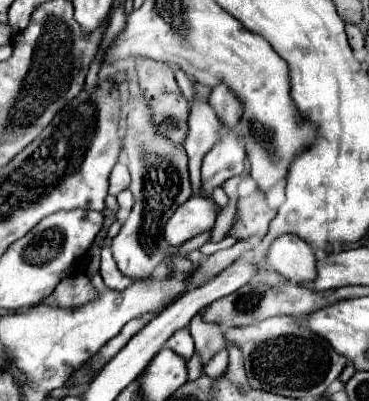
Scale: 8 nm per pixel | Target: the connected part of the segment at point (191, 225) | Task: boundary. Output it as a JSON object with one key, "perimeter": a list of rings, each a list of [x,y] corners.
{"perimeter":[[[192,195],[168,219],[166,229],[164,229],[164,237],[170,245],[182,245],[184,241],[212,229],[214,221],[216,221],[214,201],[210,201],[206,197]]]}

